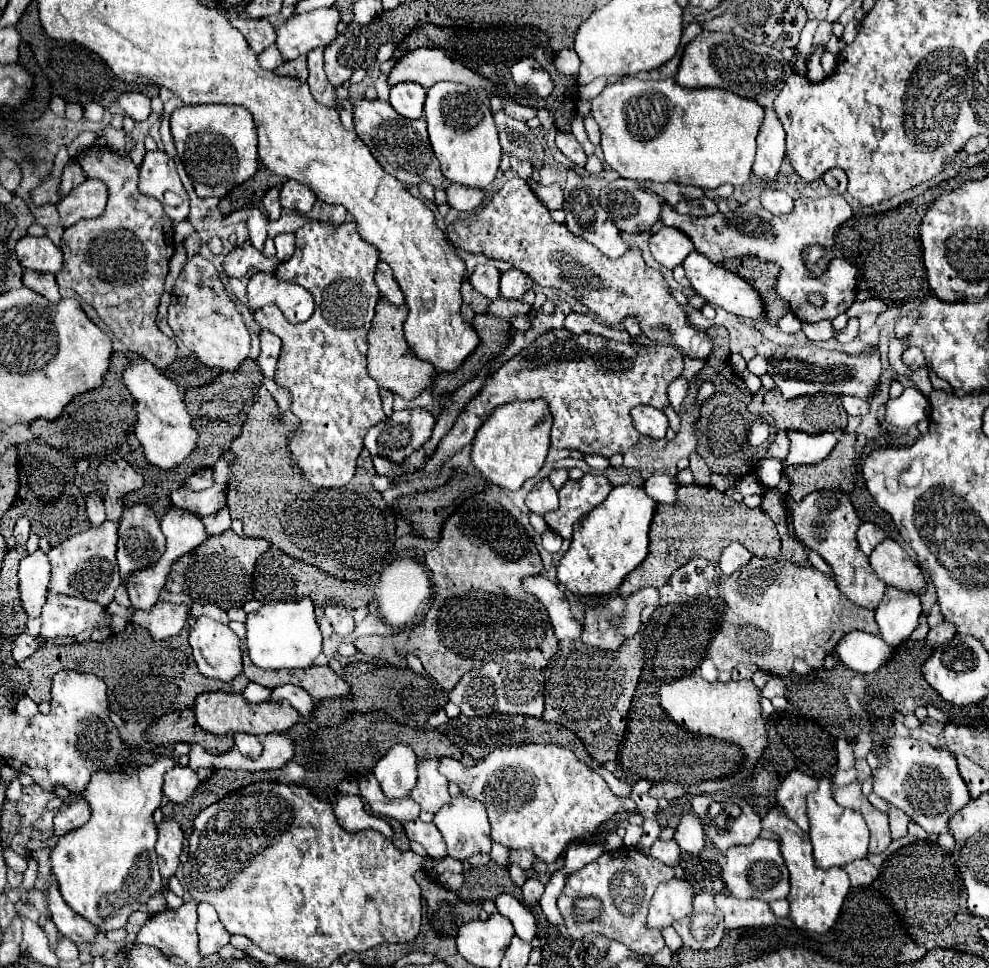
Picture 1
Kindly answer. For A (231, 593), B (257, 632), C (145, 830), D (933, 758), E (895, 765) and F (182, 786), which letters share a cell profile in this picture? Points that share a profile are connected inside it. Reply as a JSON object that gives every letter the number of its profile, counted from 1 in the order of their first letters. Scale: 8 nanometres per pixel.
{"A":1,"B":2,"C":3,"D":4,"E":4,"F":5}

